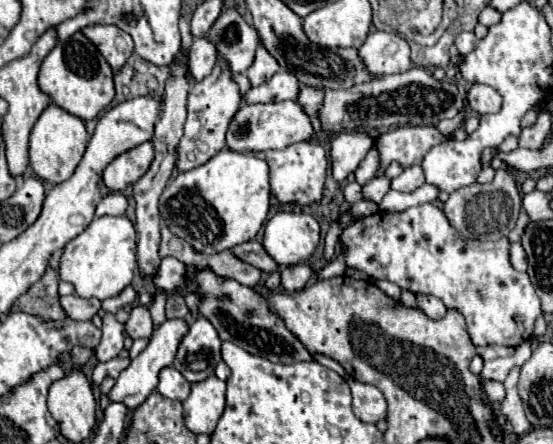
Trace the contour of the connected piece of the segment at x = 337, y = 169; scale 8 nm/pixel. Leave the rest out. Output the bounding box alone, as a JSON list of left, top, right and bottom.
[330,132,374,182]

